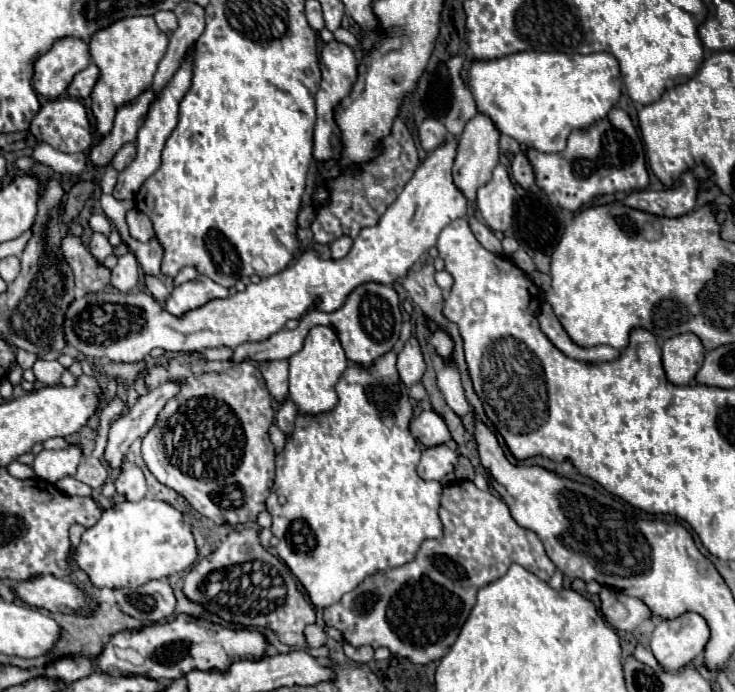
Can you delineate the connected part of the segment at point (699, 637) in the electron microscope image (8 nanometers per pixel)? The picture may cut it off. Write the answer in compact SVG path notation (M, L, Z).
M689 611L689 613L683 613L681 617L675 619L656 617L656 622L658 622L657 627L651 635L651 651L667 671L677 671L683 665L697 659L699 655L703 655L705 645L709 643L711 631L709 631L707 621L699 613Z

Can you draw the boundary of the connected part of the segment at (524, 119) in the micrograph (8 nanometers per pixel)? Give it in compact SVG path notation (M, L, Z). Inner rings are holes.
M513 53L493 61L473 61L469 67L469 89L481 113L489 115L503 135L541 153L563 151L571 131L587 131L595 121L603 119L621 97L621 79L617 59L611 53Z

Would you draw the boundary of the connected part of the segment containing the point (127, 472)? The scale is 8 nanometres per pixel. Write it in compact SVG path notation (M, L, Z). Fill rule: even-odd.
M125 463L119 477L115 479L115 487L117 487L117 493L123 495L127 501L139 501L139 499L143 499L147 495L145 475L133 463Z

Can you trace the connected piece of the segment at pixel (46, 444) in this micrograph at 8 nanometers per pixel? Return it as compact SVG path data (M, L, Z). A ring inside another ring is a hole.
M55 437L55 439L49 439L49 441L43 441L43 443L35 445L35 447L33 447L33 453L39 453L41 449L63 449L65 445L69 445L65 439Z

